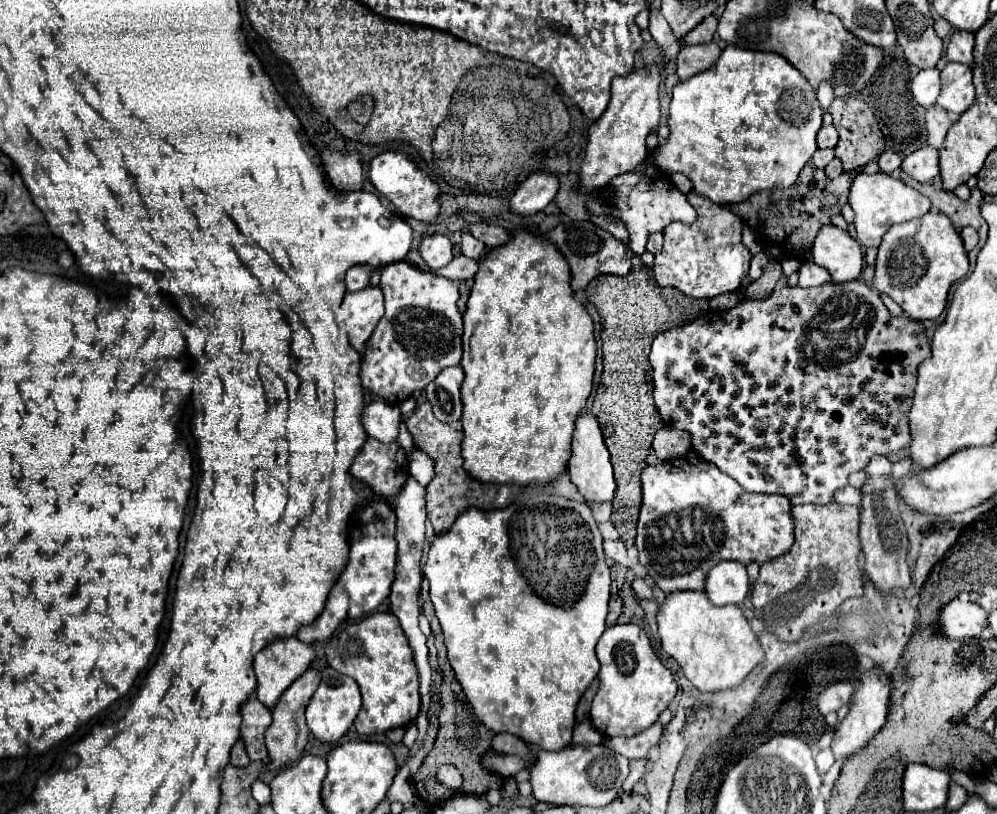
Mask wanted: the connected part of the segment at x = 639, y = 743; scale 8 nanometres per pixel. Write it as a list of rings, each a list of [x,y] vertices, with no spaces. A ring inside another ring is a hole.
[[[654,723],[648,731],[644,731],[642,735],[636,735],[636,737],[630,737],[630,739],[624,739],[624,737],[612,737],[612,739],[606,739],[606,745],[610,749],[614,749],[616,753],[628,757],[628,759],[646,759],[648,757],[648,751],[660,743],[662,739],[662,723]]]

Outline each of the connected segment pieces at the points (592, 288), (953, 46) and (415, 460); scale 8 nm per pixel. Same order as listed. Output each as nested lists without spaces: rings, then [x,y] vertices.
[[[644,263],[634,265],[624,277],[600,275],[592,279],[592,283],[586,287],[586,299],[598,307],[602,317],[600,337],[604,351],[604,373],[594,397],[592,415],[602,427],[618,483],[616,499],[612,501],[612,521],[620,533],[620,539],[632,543],[636,537],[638,511],[642,505],[640,475],[646,467],[652,439],[664,425],[652,399],[652,375],[648,363],[650,343],[658,333],[702,317],[710,311],[710,305],[708,299],[688,299],[686,295],[668,291],[668,287],[662,289],[654,279],[654,271]]]
[[[954,31],[950,35],[948,47],[946,47],[946,55],[940,63],[936,64],[939,70],[942,70],[946,61],[958,61],[964,65],[972,67],[972,49],[974,49],[974,35],[966,33],[966,31]]]
[[[416,449],[412,455],[410,455],[410,467],[412,467],[412,475],[414,479],[420,483],[420,485],[428,485],[430,479],[432,479],[432,461],[426,459],[426,455],[420,453],[420,449]]]

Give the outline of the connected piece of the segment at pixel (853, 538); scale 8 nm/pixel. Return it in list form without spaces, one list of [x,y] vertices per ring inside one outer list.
[[[800,505],[792,507],[792,515],[796,519],[796,543],[792,551],[784,555],[784,559],[776,559],[772,563],[764,563],[760,567],[760,577],[752,585],[752,603],[756,617],[766,625],[770,633],[784,641],[798,641],[806,627],[818,623],[826,615],[830,615],[840,603],[848,597],[862,595],[862,571],[858,567],[858,553],[860,553],[860,513],[854,505]]]

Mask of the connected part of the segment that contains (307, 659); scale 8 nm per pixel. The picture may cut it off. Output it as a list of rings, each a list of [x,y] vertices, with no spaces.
[[[296,637],[276,639],[274,643],[270,643],[254,659],[254,671],[256,671],[256,679],[258,679],[258,687],[256,687],[258,701],[262,705],[266,705],[268,709],[272,709],[278,703],[280,695],[292,685],[292,681],[296,681],[310,667],[312,659],[314,659],[314,649],[308,647],[306,643],[300,643]]]

